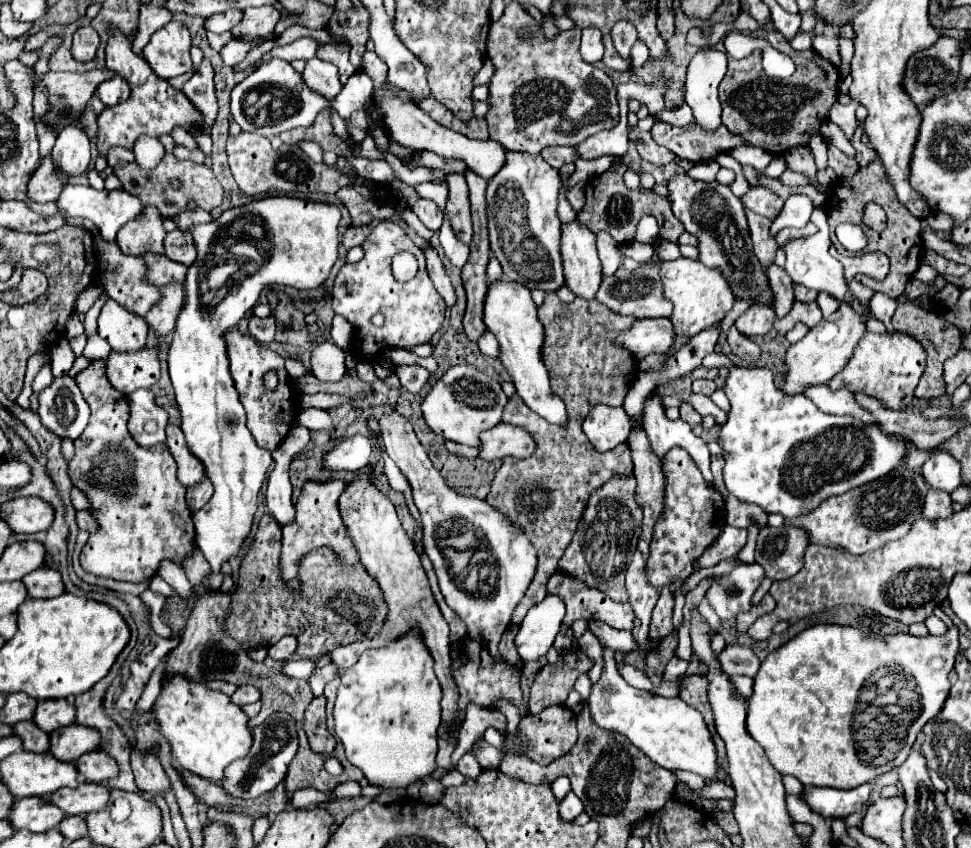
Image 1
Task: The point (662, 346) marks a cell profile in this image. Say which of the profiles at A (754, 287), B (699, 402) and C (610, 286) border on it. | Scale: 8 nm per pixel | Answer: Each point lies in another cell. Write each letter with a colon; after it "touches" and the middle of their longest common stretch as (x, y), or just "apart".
A: apart
B: apart
C: touches (653, 317)

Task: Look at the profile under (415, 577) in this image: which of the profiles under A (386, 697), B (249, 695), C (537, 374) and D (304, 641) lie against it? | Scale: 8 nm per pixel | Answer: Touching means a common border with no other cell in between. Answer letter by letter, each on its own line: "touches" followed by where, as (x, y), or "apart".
A: touches (432, 661)
B: apart
C: apart
D: touches (381, 590)

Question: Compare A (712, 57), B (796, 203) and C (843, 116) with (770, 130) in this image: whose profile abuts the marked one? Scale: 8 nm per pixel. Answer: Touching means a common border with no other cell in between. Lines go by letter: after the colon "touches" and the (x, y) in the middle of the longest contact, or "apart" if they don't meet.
A: touches (718, 90)
B: apart
C: touches (830, 110)

